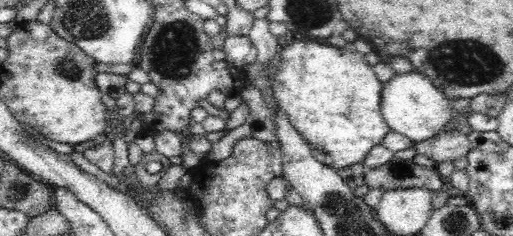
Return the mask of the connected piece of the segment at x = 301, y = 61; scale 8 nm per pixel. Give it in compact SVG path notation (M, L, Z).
M294 40L291 45L281 49L277 73L270 80L274 99L283 107L291 125L310 145L313 157L335 168L349 167L354 163L363 163L371 148L382 143L390 130L383 119L381 108L382 83L376 76L373 66L363 60L353 47L338 48L323 45L317 41Z

